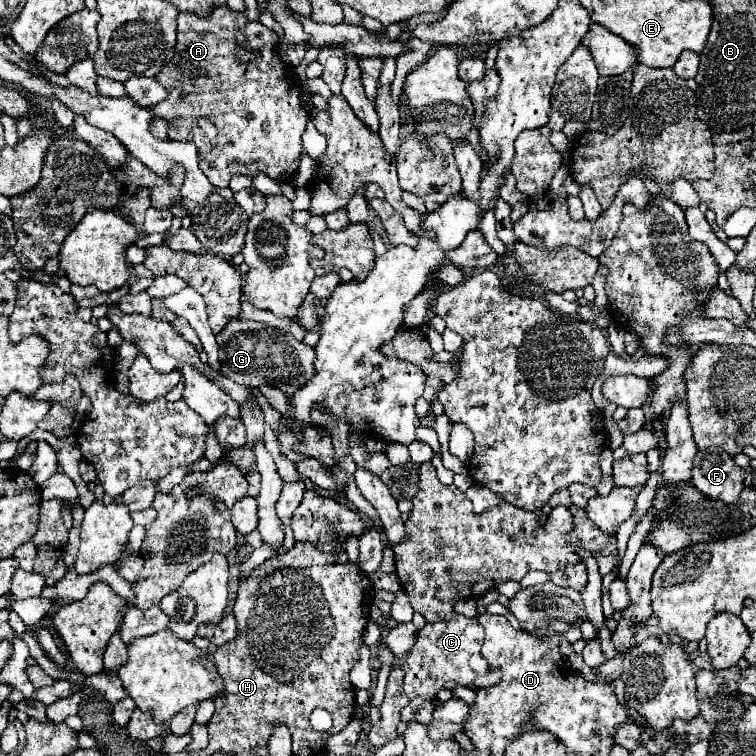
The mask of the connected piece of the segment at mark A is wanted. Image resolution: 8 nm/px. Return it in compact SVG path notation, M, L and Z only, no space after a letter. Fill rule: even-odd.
M227 5L213 7L213 13L211 13L209 17L205 17L205 19L195 17L195 15L185 15L185 13L179 13L179 15L177 15L177 45L175 45L175 53L173 53L173 57L161 67L161 71L155 75L155 79L167 89L167 97L165 97L161 103L157 103L157 105L151 107L151 117L153 117L153 119L163 119L163 121L167 121L167 125L169 125L167 137L169 137L171 141L190 141L196 145L199 159L201 159L201 163L199 163L199 165L201 165L201 171L207 175L209 181L213 181L215 187L227 187L227 183L229 183L229 179L231 179L233 175L255 177L255 175L261 171L261 173L265 173L265 175L271 177L271 171L273 171L273 165L271 165L271 163L287 163L287 161L291 163L291 161L299 161L299 159L301 159L301 135L305 133L305 127L307 127L307 111L305 111L305 107L303 107L303 103L301 103L301 99L299 99L301 85L297 83L297 79L291 79L291 81L289 81L287 75L285 75L285 73L295 73L295 69L279 59L277 49L279 49L279 37L277 37L277 33L273 33L271 29L267 29L267 27L261 25L261 23L247 21L247 17L245 17L243 13L231 11ZM237 31L241 31L241 33L247 37L247 41L245 41L245 45L243 45L245 51L257 53L251 61L241 61L241 59L233 53L233 47L239 47L239 43L237 43L237 39L235 39L235 33L237 33ZM199 117L209 119L209 121L217 127L217 145L213 145L211 149L208 149L208 140L198 127Z

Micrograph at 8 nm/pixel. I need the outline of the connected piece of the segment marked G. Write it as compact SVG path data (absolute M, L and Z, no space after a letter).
M231 319L227 327L217 335L221 355L221 375L239 385L273 385L287 397L313 375L313 347L297 341L293 335L277 331L259 321Z

